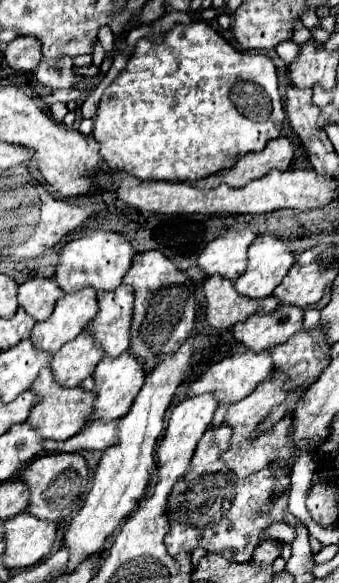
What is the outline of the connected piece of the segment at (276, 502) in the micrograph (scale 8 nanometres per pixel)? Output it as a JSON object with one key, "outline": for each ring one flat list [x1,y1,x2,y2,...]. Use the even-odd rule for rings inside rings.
{"outline":[[225,422,211,426,197,444,189,472,175,482,167,504,169,534,165,536,165,546,171,556,177,556,179,552,193,552,195,548,205,548,207,552,221,552,235,562,245,558,249,560,255,548,261,544,267,526,273,522,283,522,289,490,275,494,273,486,277,480,269,466,243,480,229,470,207,474,207,466,219,466,221,452,229,448,231,436,233,432]]}

